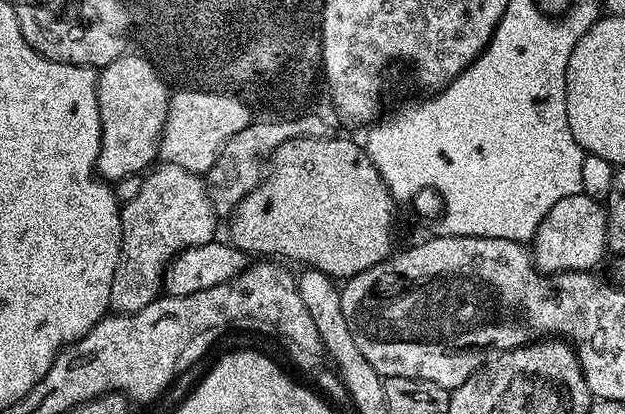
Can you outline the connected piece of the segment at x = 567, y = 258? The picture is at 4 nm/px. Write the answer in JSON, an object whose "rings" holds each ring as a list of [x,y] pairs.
{"rings":[[[582,191],[571,194],[571,198],[559,198],[559,202],[547,210],[543,222],[539,222],[531,241],[533,264],[538,272],[552,274],[596,269],[596,264],[607,256],[605,209],[606,205],[602,201],[591,198]]]}

